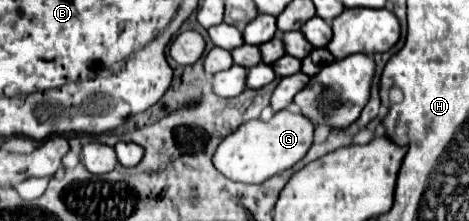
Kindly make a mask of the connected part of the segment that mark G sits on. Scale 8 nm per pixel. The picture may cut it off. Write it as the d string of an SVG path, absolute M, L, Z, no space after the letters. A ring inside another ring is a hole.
M280 110L274 114L272 120L250 120L244 122L236 132L226 136L214 154L214 166L226 174L230 180L246 182L246 184L260 184L268 180L276 172L282 172L294 166L312 146L314 138L314 124L302 116L300 112Z

